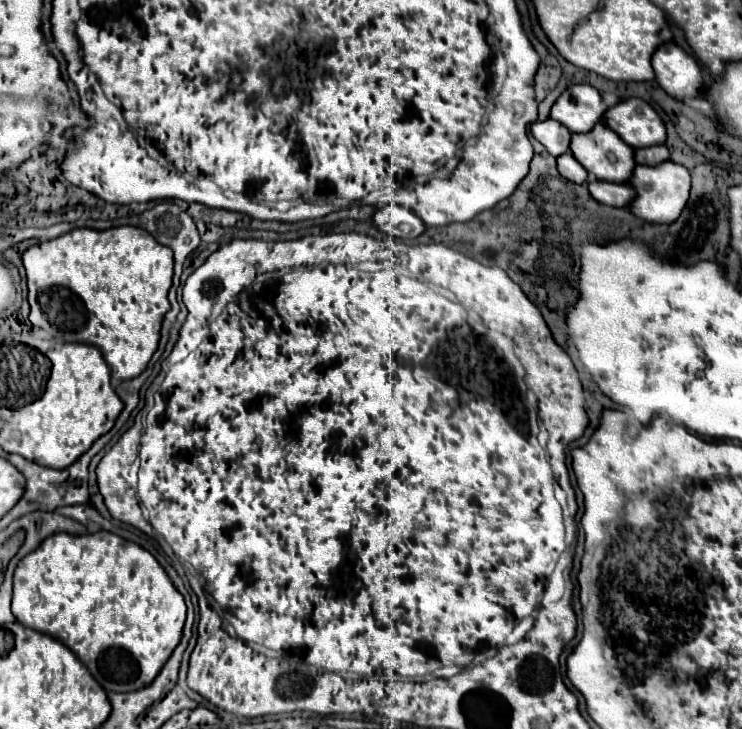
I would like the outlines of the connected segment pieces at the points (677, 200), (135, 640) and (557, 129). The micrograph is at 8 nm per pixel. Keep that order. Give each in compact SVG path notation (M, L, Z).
M666 160L666 164L658 164L658 168L646 168L646 166L636 166L634 176L632 176L632 186L636 188L638 196L630 204L630 210L638 214L638 218L654 224L670 224L674 222L682 208L686 206L688 194L690 194L690 174L684 166Z
M112 532L48 536L30 556L18 562L12 586L12 614L16 620L60 640L108 692L132 692L152 684L178 646L186 620L184 598L158 560L148 550Z
M548 118L548 120L544 120L544 122L534 122L530 130L532 130L534 138L536 138L540 144L544 144L546 150L548 150L552 156L558 158L558 156L562 156L562 154L566 154L566 152L570 150L572 132L570 132L564 124L560 124L560 122L556 122L556 120Z

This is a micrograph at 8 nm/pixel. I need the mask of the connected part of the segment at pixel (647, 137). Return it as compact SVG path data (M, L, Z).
M628 98L606 110L604 122L632 148L666 142L666 126L658 112L640 98Z

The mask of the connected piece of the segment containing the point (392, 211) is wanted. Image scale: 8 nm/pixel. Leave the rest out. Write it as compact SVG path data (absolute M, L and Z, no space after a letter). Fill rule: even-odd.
M388 204L374 214L374 224L378 230L384 234L398 238L398 240L414 240L418 238L426 226L414 216L414 212L398 206L398 204Z

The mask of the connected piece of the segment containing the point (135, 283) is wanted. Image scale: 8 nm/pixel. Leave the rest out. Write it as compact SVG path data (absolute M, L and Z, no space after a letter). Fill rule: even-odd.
M120 226L120 228L110 228L110 230L90 230L90 228L76 228L64 236L58 236L54 240L46 240L40 244L30 246L24 256L24 268L26 268L26 276L28 276L28 302L30 302L30 322L42 330L46 330L54 340L58 342L86 342L92 346L98 346L110 366L110 372L114 378L118 380L132 380L136 378L140 372L146 370L152 354L158 348L160 342L160 326L162 326L162 318L164 314L170 310L170 302L168 302L168 290L172 286L172 270L174 270L174 258L170 248L158 244L144 228L134 228L134 226Z

